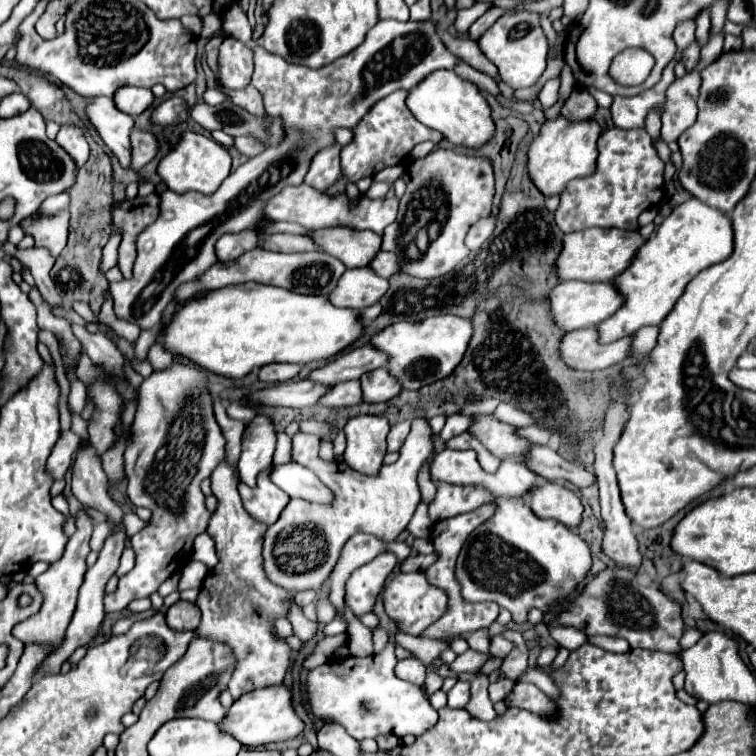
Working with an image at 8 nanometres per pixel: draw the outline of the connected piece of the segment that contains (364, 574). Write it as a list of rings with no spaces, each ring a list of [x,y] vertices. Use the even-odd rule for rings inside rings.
[[[382,554],[352,572],[350,580],[346,582],[346,602],[356,616],[372,612],[374,600],[378,592],[384,588],[384,580],[397,563],[396,556]]]

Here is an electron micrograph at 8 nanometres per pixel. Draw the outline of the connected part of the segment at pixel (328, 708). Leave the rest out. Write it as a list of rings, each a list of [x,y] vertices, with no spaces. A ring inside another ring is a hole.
[[[388,644],[384,652],[368,658],[342,658],[326,662],[306,674],[306,700],[316,720],[342,724],[356,740],[376,738],[380,734],[392,734],[402,738],[406,734],[420,736],[432,728],[438,720],[438,712],[430,706],[424,690],[410,682],[396,678],[394,644]]]

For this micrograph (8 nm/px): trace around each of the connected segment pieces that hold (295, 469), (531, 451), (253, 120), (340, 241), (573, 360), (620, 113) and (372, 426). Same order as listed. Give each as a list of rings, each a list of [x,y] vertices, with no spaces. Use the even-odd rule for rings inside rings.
[[[298,462],[274,466],[274,472],[270,478],[290,498],[304,498],[306,502],[320,502],[320,504],[328,504],[334,498],[332,490],[328,490],[316,478],[316,474],[312,474],[312,470],[300,466]]]
[[[532,444],[528,448],[528,462],[522,462],[532,470],[534,474],[540,474],[540,478],[546,480],[570,480],[574,486],[578,486],[578,480],[582,476],[582,486],[594,484],[594,476],[574,462],[564,460],[558,452],[554,452],[550,446]]]
[[[228,100],[218,106],[212,106],[212,130],[222,130],[230,136],[254,134],[264,142],[264,146],[276,146],[284,138],[280,118],[272,118],[270,136],[268,136],[260,118],[252,116],[250,112],[246,112],[244,108],[236,106]]]
[[[324,228],[312,232],[310,238],[320,244],[326,254],[342,260],[346,268],[368,266],[382,248],[382,236],[370,230]]]
[[[596,328],[568,332],[560,344],[564,362],[574,370],[604,370],[622,362],[632,348],[632,336],[610,344],[598,342]]]
[[[678,60],[668,62],[668,66],[662,72],[660,82],[656,86],[652,86],[652,90],[646,90],[644,94],[638,94],[638,96],[614,96],[610,112],[614,110],[612,120],[618,128],[624,128],[624,130],[642,128],[648,110],[652,110],[656,106],[662,110],[666,88],[676,80],[674,78],[674,64],[676,62]]]
[[[360,414],[348,420],[344,426],[346,450],[344,462],[362,474],[378,474],[382,458],[386,454],[386,436],[390,424],[384,416]]]

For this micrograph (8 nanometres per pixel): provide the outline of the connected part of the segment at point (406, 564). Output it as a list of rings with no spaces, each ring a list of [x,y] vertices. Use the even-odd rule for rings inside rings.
[[[436,552],[432,554],[412,554],[406,560],[400,562],[400,572],[418,572],[418,570],[426,570],[428,566],[432,566],[432,562],[436,562]]]

